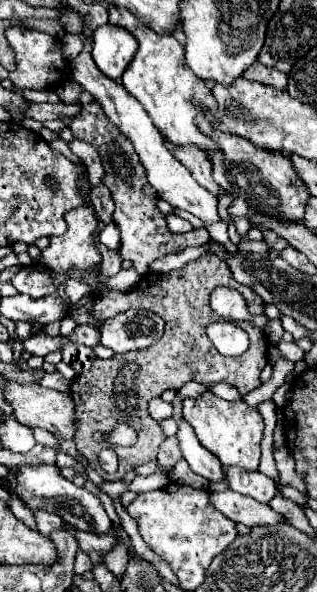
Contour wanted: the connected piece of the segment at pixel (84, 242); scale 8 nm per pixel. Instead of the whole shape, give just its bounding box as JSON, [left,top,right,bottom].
[37,206,101,272]

